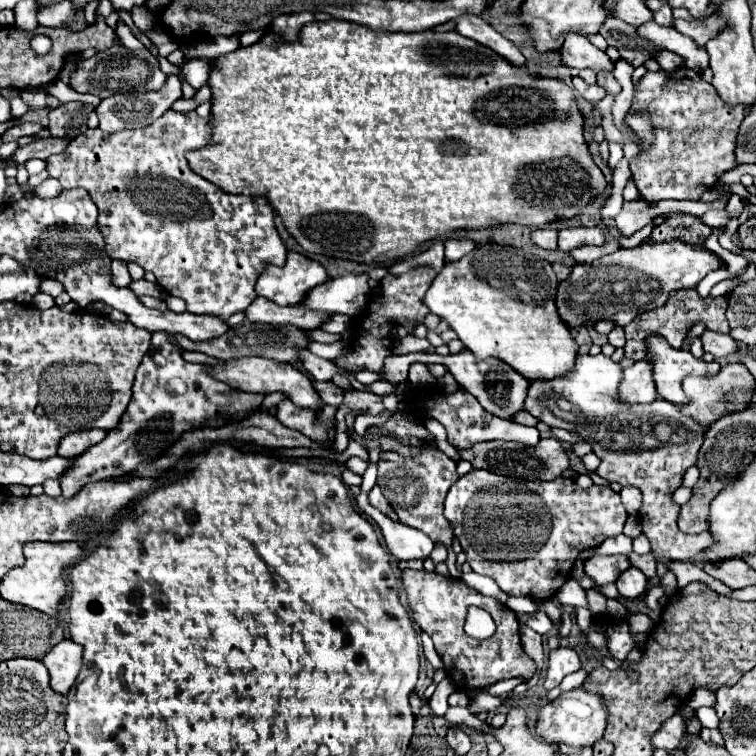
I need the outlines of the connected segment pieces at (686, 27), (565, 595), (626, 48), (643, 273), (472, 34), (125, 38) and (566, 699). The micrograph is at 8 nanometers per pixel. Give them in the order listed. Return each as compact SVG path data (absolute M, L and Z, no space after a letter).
M710 16L704 22L700 20L674 20L674 28L690 38L694 38L698 44L706 44L710 38L714 38L720 30L726 28L726 22L720 16Z
M576 580L566 582L566 586L562 586L562 594L558 594L556 598L558 598L560 604L588 608L588 604L586 604L586 592L580 588L580 584Z
M608 18L600 30L600 34L608 40L612 48L620 52L624 60L628 60L632 66L642 66L646 60L656 58L656 54L662 50L660 46L652 44L650 40L638 36L636 28L618 20L618 18Z
M682 240L646 244L646 248L642 248L642 244L636 248L620 248L592 264L574 266L570 278L558 286L556 306L560 318L572 330L586 328L600 320L616 320L618 326L626 326L640 312L664 306L672 290L696 288L710 270L718 270L722 264L724 262L708 248Z
M464 14L462 18L456 18L454 22L456 22L456 30L462 36L476 40L482 46L488 46L490 50L500 54L506 62L510 62L512 66L526 64L526 58L522 56L522 52L510 40L506 40L502 34L498 34L490 24L486 24L482 18L474 18L474 14Z
M119 21L116 26L116 33L120 38L122 45L132 52L143 49L144 46L139 39L137 39L131 32L131 29Z
M584 688L572 690L572 692L564 692L558 700L548 702L540 714L538 714L538 722L536 722L536 734L548 742L548 744L568 744L574 748L592 748L604 732L606 726L606 708L602 698L598 698L596 694L586 694Z

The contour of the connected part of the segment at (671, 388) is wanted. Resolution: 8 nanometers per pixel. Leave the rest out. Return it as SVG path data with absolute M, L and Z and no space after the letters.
M648 338L648 358L654 362L654 380L658 396L672 404L688 404L690 398L682 390L684 376L710 376L720 370L718 362L694 358L690 350L674 350L664 338Z

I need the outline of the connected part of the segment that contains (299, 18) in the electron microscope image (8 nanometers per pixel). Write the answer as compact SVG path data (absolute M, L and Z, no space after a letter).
M312 12L282 14L282 16L274 18L270 32L282 34L282 38L286 38L286 40L296 40L296 38L298 38L298 30L300 30L304 24L312 22L312 20L314 20L314 14L312 14Z

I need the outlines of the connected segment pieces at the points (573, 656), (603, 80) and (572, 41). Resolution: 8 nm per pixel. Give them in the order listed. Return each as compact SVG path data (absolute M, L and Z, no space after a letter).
M556 648L550 652L548 656L548 676L544 682L546 690L556 688L564 676L576 672L582 668L582 662L578 658L578 654L572 648Z
M606 72L606 74L598 74L598 84L608 92L608 94L618 94L620 92L620 84L616 82L614 74L612 72Z
M568 34L562 48L562 62L570 68L592 68L596 74L600 70L614 70L614 62L606 52L598 50L588 38L580 34Z

